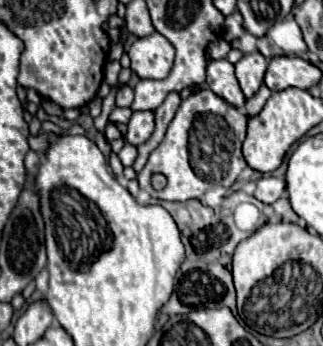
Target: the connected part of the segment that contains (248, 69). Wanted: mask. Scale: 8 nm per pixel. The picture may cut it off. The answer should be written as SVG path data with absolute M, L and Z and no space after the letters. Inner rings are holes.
M258 50L242 56L242 60L236 62L236 78L238 78L240 88L246 98L252 98L260 90L260 86L264 82L266 66L268 66L266 58Z

